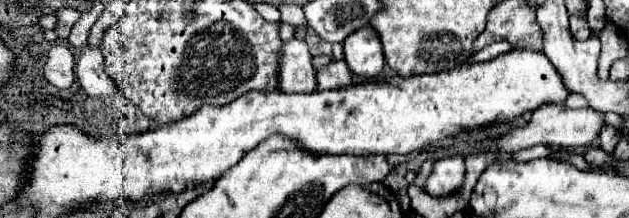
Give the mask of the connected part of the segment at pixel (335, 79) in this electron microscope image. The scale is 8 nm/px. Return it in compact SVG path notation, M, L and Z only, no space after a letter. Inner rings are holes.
M331 61L327 67L315 69L315 77L317 77L319 91L351 85L351 71L345 61Z

